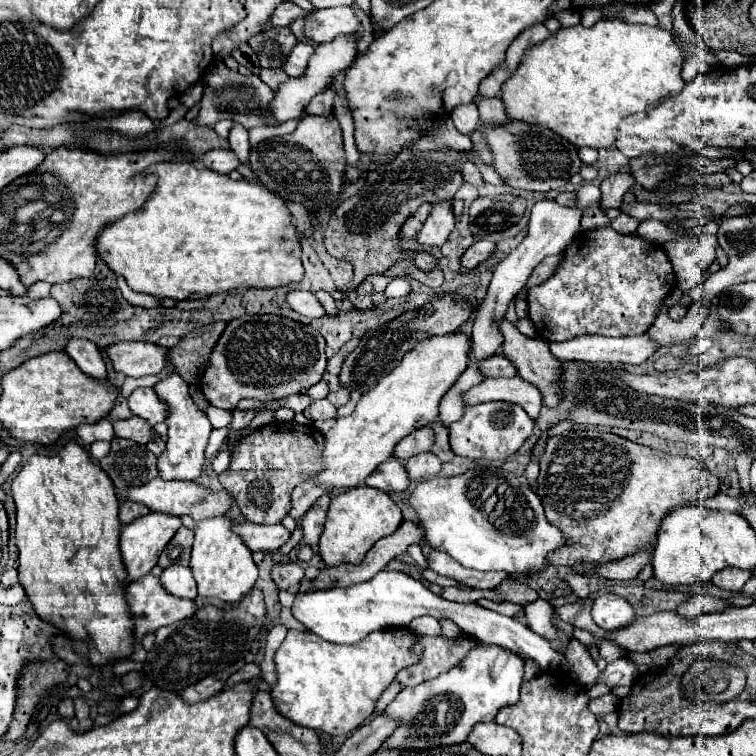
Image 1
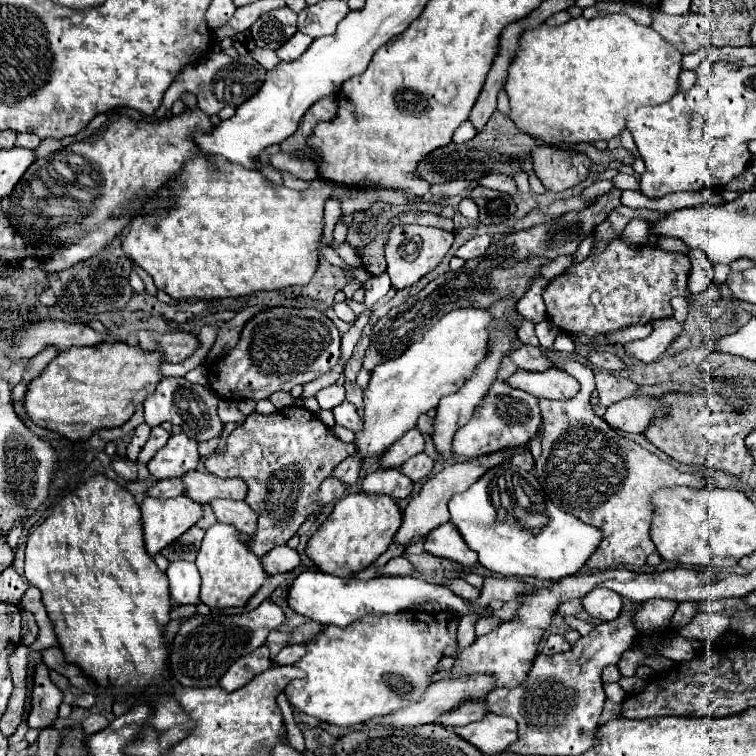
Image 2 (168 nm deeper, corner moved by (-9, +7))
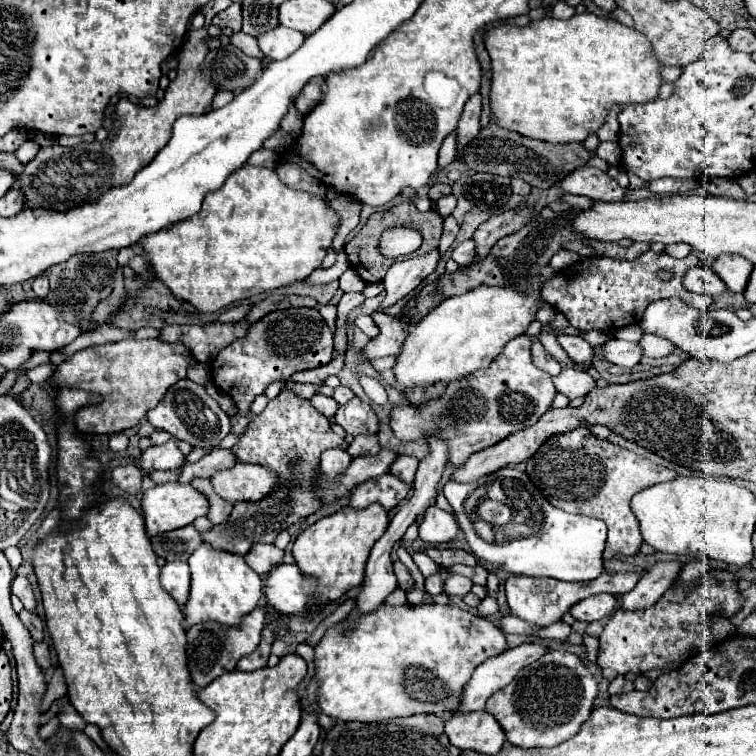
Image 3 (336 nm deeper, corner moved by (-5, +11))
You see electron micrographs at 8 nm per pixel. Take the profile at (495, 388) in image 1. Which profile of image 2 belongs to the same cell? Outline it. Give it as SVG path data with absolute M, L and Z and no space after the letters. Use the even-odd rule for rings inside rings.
M552 367L546 371L516 371L506 379L506 385L514 389L522 389L534 397L546 397L546 399L572 399L580 385L570 377L568 373Z

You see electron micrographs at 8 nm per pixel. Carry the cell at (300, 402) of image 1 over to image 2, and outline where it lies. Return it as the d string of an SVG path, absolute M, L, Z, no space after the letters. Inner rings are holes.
M330 385L322 391L316 393L316 401L320 403L322 409L332 409L344 401L344 387L340 385Z

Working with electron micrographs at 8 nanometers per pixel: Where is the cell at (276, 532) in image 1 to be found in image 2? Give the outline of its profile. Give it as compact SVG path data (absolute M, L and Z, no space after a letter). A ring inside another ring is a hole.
M216 499L216 501L210 501L210 507L220 523L230 523L244 535L256 533L258 517L256 517L254 509L250 509L250 505L246 505L246 501Z

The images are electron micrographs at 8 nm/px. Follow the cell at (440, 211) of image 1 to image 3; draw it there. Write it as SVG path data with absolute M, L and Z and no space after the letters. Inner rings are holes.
M432 251L424 257L394 263L386 273L386 279L384 279L386 297L380 303L378 311L392 307L402 297L406 297L410 291L414 291L422 283L422 279L436 269L436 263L438 263L438 251Z

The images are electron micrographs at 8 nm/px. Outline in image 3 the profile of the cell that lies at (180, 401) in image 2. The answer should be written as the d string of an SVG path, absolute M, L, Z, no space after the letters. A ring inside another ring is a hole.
M180 379L176 385L172 385L164 399L152 409L148 411L146 419L162 431L168 431L172 437L178 437L180 441L190 443L196 449L216 449L220 445L220 441L230 433L228 425L228 415L218 407L218 403L206 393L204 385L198 385L190 379Z

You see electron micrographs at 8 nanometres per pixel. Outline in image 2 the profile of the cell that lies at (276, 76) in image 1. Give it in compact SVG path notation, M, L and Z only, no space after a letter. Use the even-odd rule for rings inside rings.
M256 49L254 51L254 59L264 67L264 69L274 69L278 63L280 63L280 59L278 59L278 55L272 51L272 49Z

